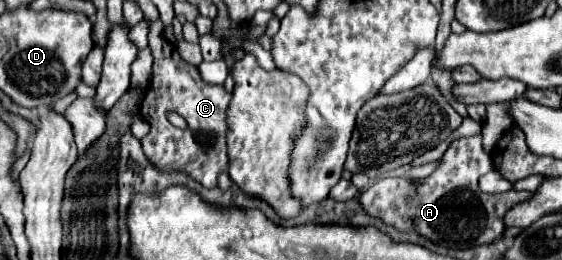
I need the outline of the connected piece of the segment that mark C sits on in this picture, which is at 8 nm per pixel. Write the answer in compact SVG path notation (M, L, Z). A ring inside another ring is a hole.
M161 19L149 21L149 47L153 53L153 77L145 89L141 115L151 125L151 131L141 139L147 159L159 171L187 171L191 179L207 189L217 187L217 177L227 169L227 105L231 93L223 85L209 85L201 79L199 67L181 59L175 45L163 37ZM175 111L187 121L185 129L169 123L167 113Z

